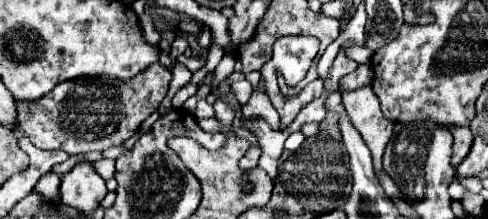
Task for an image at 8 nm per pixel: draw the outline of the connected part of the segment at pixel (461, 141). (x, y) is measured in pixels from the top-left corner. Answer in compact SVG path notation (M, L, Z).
M449 126L451 134L453 134L453 156L451 156L451 164L457 166L469 152L471 148L471 130L467 126Z

